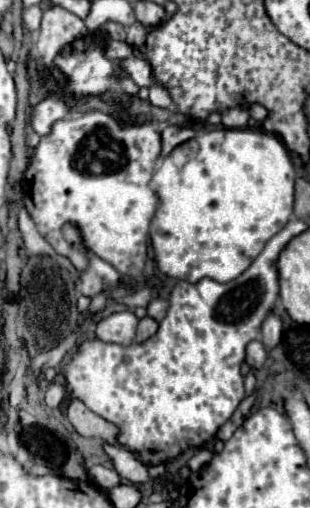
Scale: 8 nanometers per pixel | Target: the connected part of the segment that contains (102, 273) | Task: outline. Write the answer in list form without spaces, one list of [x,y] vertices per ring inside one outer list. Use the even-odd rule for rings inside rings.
[[[89,255],[89,269],[81,273],[77,281],[77,291],[81,295],[95,297],[99,291],[117,287],[119,285],[119,273],[115,267],[105,263],[103,259],[97,259],[95,255]]]

